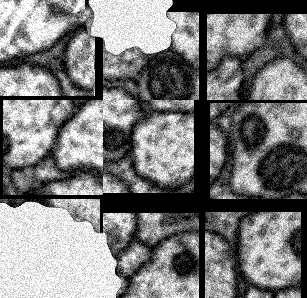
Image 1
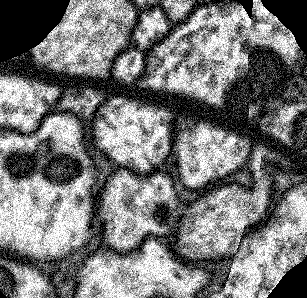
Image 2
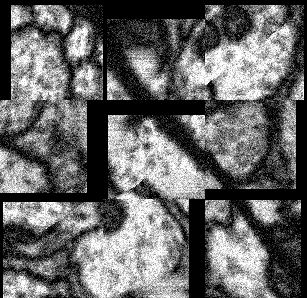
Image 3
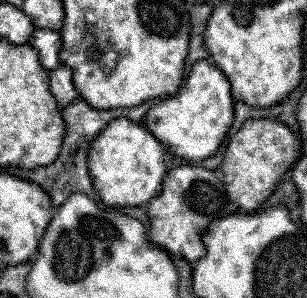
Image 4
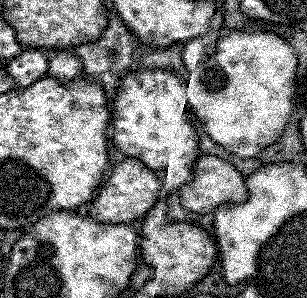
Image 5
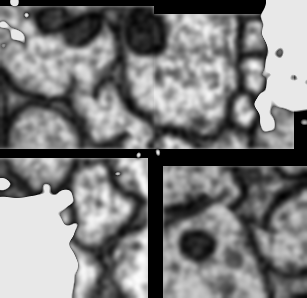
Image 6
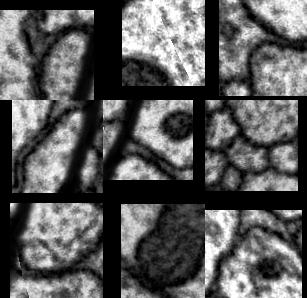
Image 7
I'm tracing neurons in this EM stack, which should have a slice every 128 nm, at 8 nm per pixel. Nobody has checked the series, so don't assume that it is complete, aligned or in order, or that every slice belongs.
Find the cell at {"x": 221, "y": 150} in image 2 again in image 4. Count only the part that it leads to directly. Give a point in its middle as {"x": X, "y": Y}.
{"x": 192, "y": 124}

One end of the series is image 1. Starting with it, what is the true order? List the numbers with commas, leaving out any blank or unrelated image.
1, 4, 2, 6, 7, 3, 5

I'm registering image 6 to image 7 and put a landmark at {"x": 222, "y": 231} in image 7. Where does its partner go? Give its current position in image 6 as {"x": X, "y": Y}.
{"x": 246, "y": 269}

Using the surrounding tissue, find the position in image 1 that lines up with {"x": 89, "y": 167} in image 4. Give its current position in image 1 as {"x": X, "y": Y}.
{"x": 188, "y": 178}

